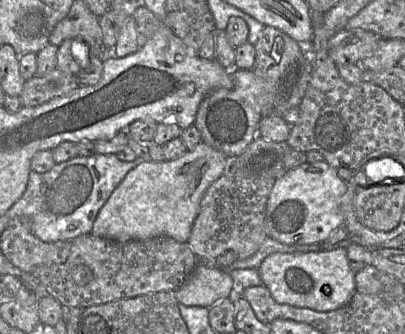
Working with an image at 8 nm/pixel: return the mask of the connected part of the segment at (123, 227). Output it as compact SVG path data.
M200 142L192 151L174 160L161 162L145 161L130 170L113 191L110 198L98 212L91 234L96 237L118 241L148 240L155 237L170 237L180 243L187 243L194 222L200 211L202 198L209 188L224 172L227 157Z

